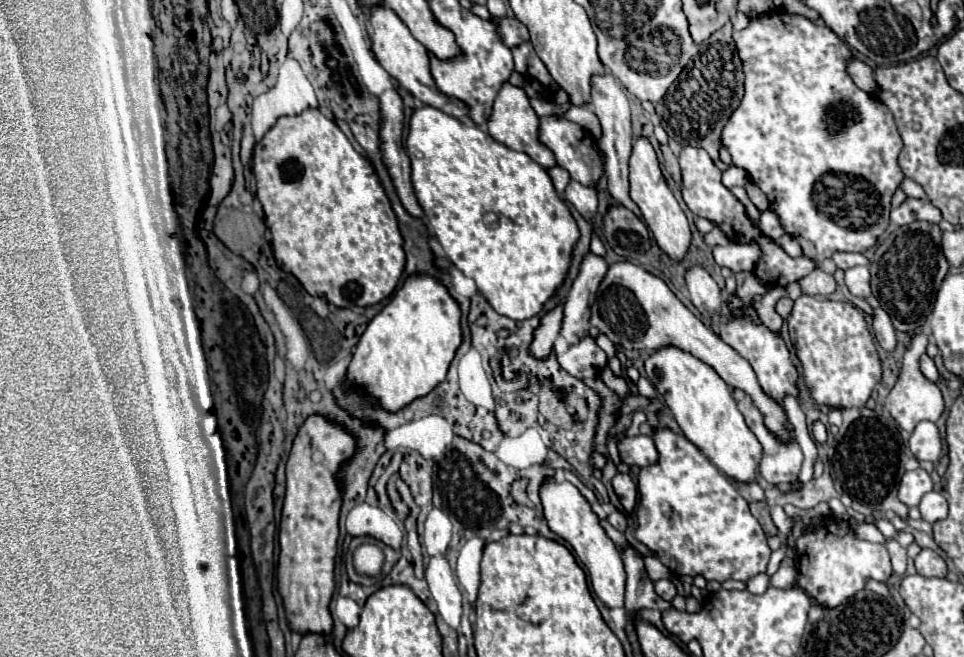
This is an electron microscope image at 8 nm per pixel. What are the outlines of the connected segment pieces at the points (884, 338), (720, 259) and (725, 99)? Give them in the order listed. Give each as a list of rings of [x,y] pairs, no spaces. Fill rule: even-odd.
[[[874,309],[872,327],[874,327],[874,335],[876,335],[880,347],[892,353],[896,349],[896,329],[884,309]]]
[[[730,241],[728,245],[716,245],[712,249],[714,259],[720,267],[728,267],[732,269],[732,273],[740,273],[740,271],[752,271],[756,261],[760,259],[760,249],[756,243],[750,245],[740,245],[736,241]]]
[[[728,21],[722,29],[712,33],[662,99],[662,127],[668,137],[676,139],[680,145],[688,143],[692,147],[702,147],[712,159],[718,159],[722,129],[744,97],[742,59],[738,57],[732,31],[732,23]]]

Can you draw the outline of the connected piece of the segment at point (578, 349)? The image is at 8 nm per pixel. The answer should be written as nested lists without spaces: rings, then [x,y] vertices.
[[[588,335],[580,343],[572,345],[566,353],[560,353],[558,363],[570,375],[586,379],[602,373],[602,369],[608,365],[608,355],[596,345],[596,339]]]

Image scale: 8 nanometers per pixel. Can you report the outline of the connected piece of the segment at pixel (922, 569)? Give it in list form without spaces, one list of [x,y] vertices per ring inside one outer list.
[[[922,549],[914,559],[914,565],[916,565],[916,571],[924,577],[946,577],[944,559],[932,549]]]

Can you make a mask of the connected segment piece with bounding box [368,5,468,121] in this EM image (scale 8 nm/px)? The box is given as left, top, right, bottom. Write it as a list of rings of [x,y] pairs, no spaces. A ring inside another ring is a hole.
[[[372,5],[370,7],[370,15],[368,15],[368,23],[370,23],[370,43],[372,43],[372,53],[376,57],[376,61],[398,81],[400,87],[404,87],[406,91],[410,91],[416,99],[424,101],[430,107],[436,107],[460,121],[466,121],[466,107],[460,101],[454,101],[446,95],[442,95],[436,85],[434,79],[430,75],[430,67],[428,67],[428,55],[422,43],[418,43],[412,33],[408,31],[408,27],[398,19],[398,15],[386,7],[386,5]]]

